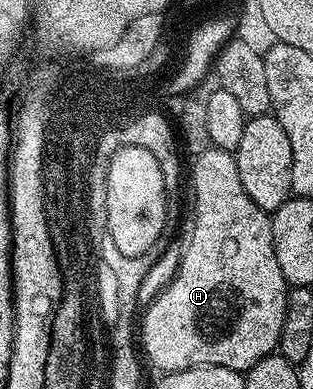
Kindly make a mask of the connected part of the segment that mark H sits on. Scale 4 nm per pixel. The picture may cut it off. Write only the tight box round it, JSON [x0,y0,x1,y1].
[140,147,288,373]

